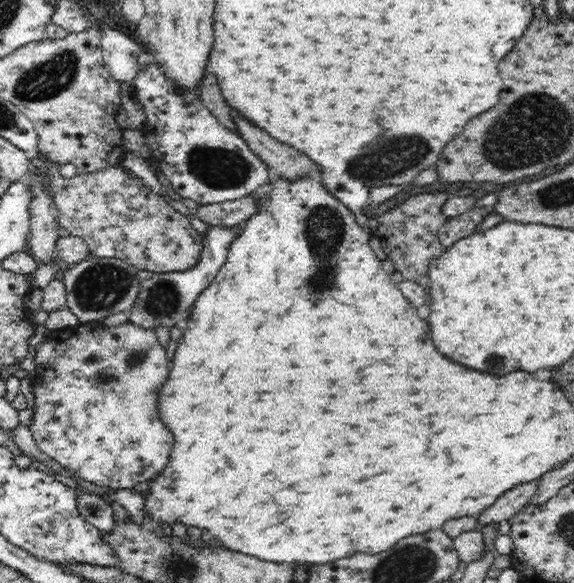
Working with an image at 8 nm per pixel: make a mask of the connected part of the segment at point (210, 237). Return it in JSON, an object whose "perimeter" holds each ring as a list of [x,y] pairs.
{"perimeter":[[[210,224],[203,238],[199,261],[191,269],[171,273],[154,273],[151,279],[140,282],[138,297],[133,307],[127,312],[128,321],[153,329],[161,326],[170,329],[176,324],[184,324],[191,313],[196,297],[214,281],[220,267],[223,267],[229,247],[237,235],[227,226]]]}

